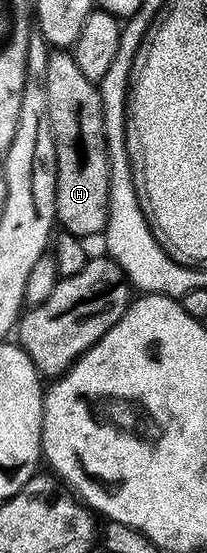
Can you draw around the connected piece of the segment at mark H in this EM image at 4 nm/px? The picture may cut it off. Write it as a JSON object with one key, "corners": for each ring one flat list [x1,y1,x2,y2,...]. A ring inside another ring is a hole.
{"corners":[[66,49,51,50,48,57,48,121,56,149,56,209,61,230,67,235,101,236,106,229,109,211,109,153,106,151,102,95,76,65,73,54]]}

